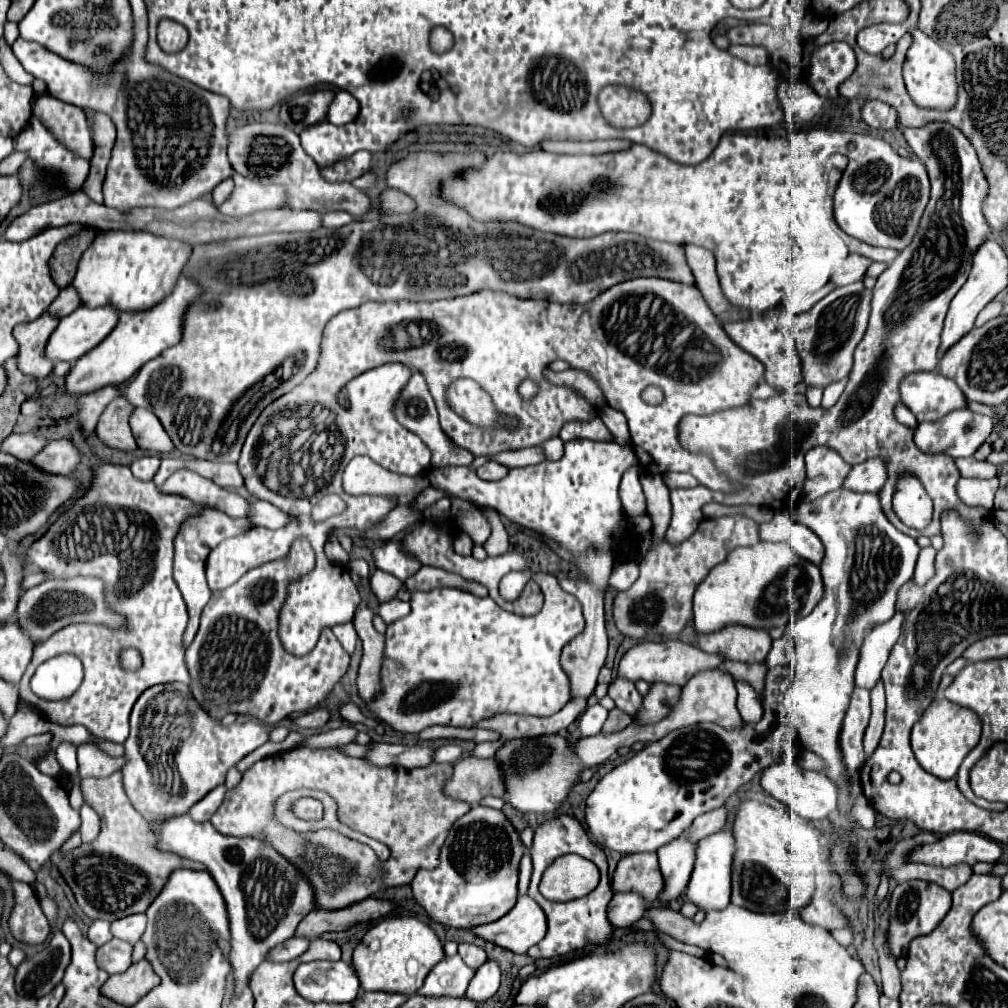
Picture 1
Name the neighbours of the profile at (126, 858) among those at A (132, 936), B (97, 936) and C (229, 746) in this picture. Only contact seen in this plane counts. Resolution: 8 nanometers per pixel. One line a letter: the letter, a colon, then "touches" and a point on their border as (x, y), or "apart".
A: touches (128, 915)
B: touches (100, 919)
C: touches (130, 801)

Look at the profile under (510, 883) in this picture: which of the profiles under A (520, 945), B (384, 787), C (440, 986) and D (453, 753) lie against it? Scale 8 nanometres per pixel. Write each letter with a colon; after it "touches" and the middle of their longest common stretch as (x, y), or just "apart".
A: touches (497, 918)
B: touches (440, 847)
C: apart
D: apart

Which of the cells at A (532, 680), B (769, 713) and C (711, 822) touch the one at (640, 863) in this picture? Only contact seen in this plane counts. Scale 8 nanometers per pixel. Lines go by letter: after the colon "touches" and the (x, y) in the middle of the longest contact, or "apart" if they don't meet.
A: apart
B: touches (640, 852)
C: apart

